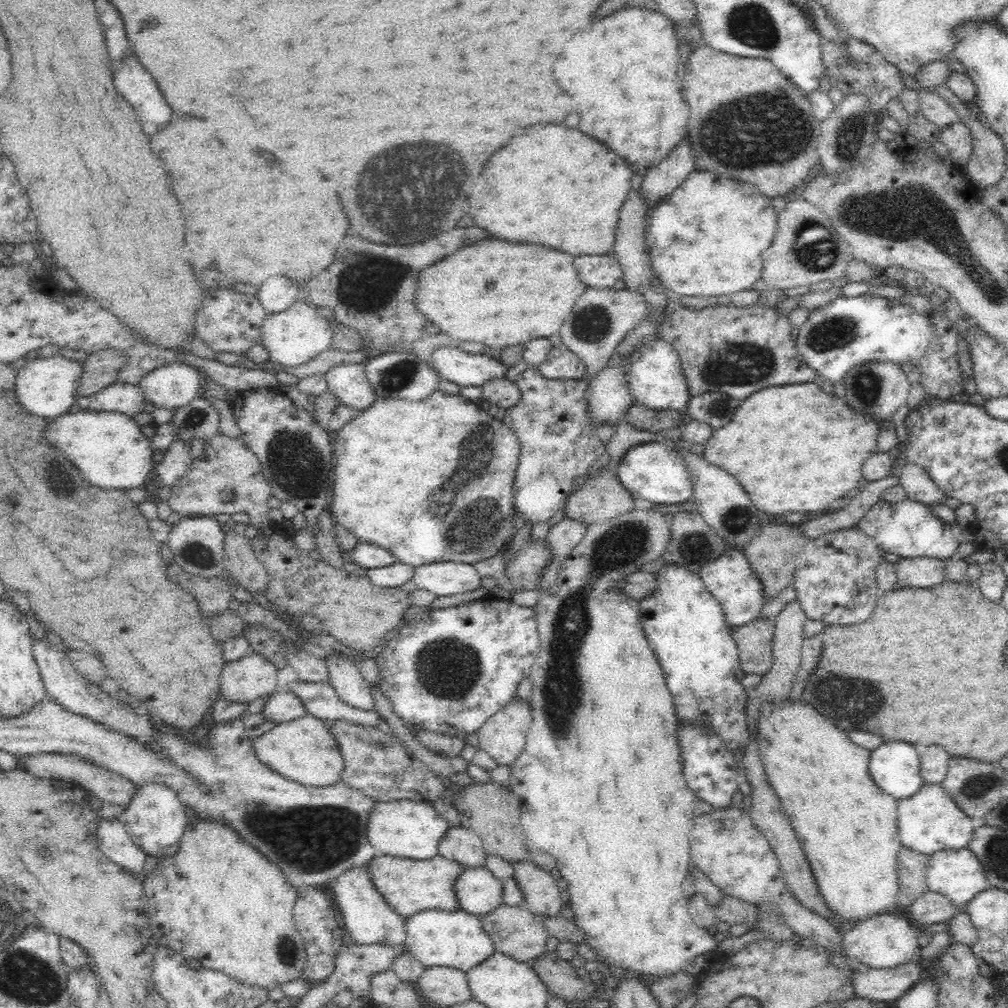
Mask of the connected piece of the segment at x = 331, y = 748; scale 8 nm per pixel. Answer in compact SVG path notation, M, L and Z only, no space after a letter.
M310 715L275 725L269 732L252 739L252 745L262 764L303 786L324 787L339 783L345 768L337 741L330 733L327 722Z

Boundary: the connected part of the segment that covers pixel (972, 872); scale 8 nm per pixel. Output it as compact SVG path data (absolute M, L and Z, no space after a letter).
M967 847L928 856L926 884L928 890L943 894L959 907L989 887L978 857Z

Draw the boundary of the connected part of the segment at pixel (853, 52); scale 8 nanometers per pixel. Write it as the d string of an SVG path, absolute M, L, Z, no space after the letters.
M825 38L821 41L820 52L822 62L827 66L828 74L836 80L834 86L844 95L860 94L868 97L870 109L876 114L883 114L885 106L890 99L904 89L902 78L894 65L887 63L882 53L874 47L856 39L845 38L846 48L842 45Z

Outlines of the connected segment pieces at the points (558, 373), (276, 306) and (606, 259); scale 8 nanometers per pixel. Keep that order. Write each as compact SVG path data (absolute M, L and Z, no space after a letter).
M563 344L553 347L548 358L538 367L542 376L547 379L582 379L585 367L570 349Z
M285 276L267 278L257 286L256 297L268 313L277 313L303 297L303 286Z
M608 255L578 256L574 267L588 288L611 288L621 279L623 270L618 260Z

